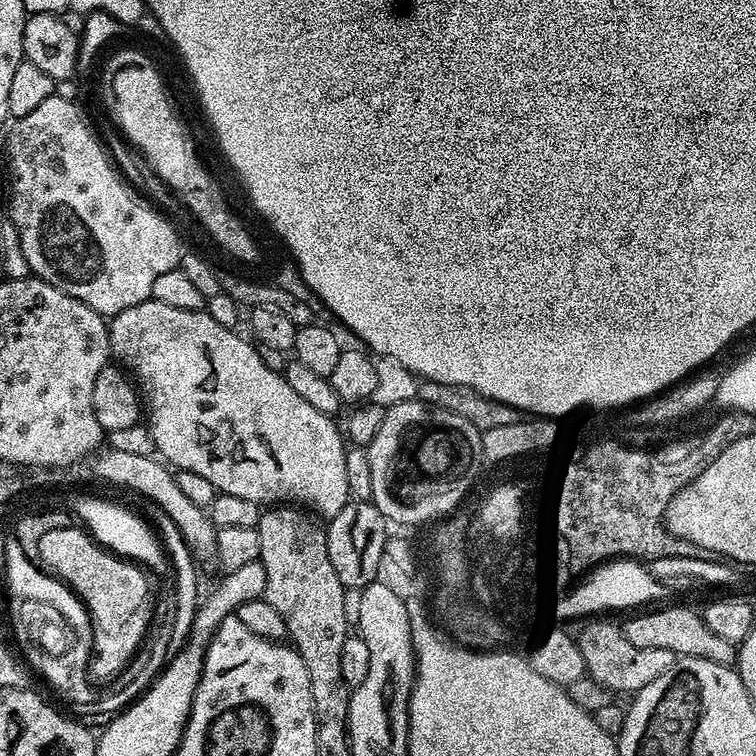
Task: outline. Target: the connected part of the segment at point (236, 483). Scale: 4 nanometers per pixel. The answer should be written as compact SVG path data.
M154 299L142 302L138 306L130 306L130 310L122 310L110 320L111 351L114 353L115 359L117 356L121 360L119 363L134 377L135 383L146 401L146 423L156 443L156 452L173 469L202 474L202 478L208 479L216 487L217 493L234 494L234 498L246 498L249 502L261 506L288 506L291 504L306 506L304 504L309 504L313 509L308 508L317 517L331 518L338 515L350 502L350 493L346 480L346 440L338 424L335 424L337 421L333 417L314 410L314 406L310 406L310 402L298 398L298 394L285 382L283 375L275 373L266 366L260 357L257 345L255 343L247 344L239 336L240 334L239 331L226 326L218 326L218 322L214 322L214 318L210 318L207 310L198 312L174 310L174 306L165 306L163 302Z

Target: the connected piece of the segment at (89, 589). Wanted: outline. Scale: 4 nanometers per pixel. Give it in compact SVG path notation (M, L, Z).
M63 526L60 529L51 530L48 534L42 534L39 545L41 565L52 576L67 584L81 603L88 609L89 618L92 621L92 657L88 662L87 677L93 685L111 685L119 677L121 670L132 660L132 653L140 649L144 641L146 626L150 622L150 592L148 596L148 580L143 567L137 566L133 561L121 558L113 554L109 549L99 545L83 527L69 528Z

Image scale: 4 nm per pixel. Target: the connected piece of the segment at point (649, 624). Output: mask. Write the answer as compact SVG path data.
M660 608L657 612L641 611L632 614L628 621L623 621L624 637L634 646L643 648L665 648L676 653L677 657L693 656L694 658L706 658L710 662L735 665L738 660L738 648L733 641L714 634L710 626L706 626L703 615L692 608Z

